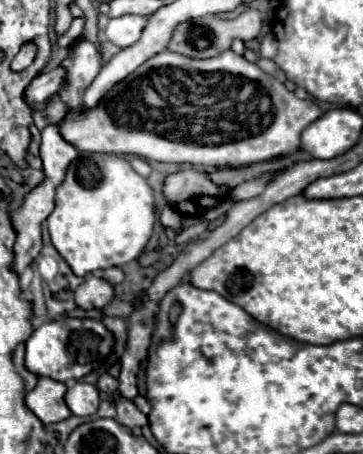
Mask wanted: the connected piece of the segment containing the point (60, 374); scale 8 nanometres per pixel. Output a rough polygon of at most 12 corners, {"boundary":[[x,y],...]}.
{"boundary":[[62,318],[26,342],[26,368],[70,384],[112,352],[100,320]]}

